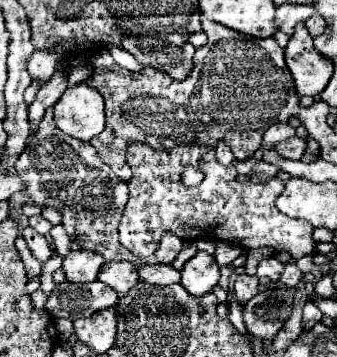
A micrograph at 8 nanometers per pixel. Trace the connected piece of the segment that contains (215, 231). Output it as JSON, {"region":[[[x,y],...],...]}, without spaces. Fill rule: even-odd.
{"region":[[[130,143],[126,157],[134,175],[128,181],[130,199],[120,219],[120,243],[132,255],[150,257],[158,249],[160,237],[168,231],[184,241],[194,241],[198,237],[230,241],[246,251],[272,247],[276,251],[288,251],[294,259],[314,253],[314,227],[308,225],[308,221],[290,219],[276,209],[276,199],[284,189],[282,179],[240,183],[236,181],[236,167],[220,165],[214,149],[208,145],[176,145],[170,151],[158,151],[146,143]],[[186,165],[204,173],[202,185],[182,185],[182,167]]]}

